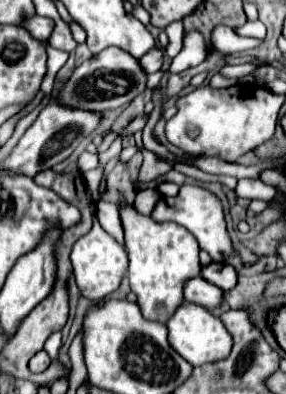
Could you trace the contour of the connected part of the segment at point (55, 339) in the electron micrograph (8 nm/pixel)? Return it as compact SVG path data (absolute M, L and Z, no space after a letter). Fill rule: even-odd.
M52 333L52 335L48 337L46 345L44 345L46 353L48 353L52 359L56 359L58 353L60 353L60 347L62 347L62 335L60 335L60 333Z

